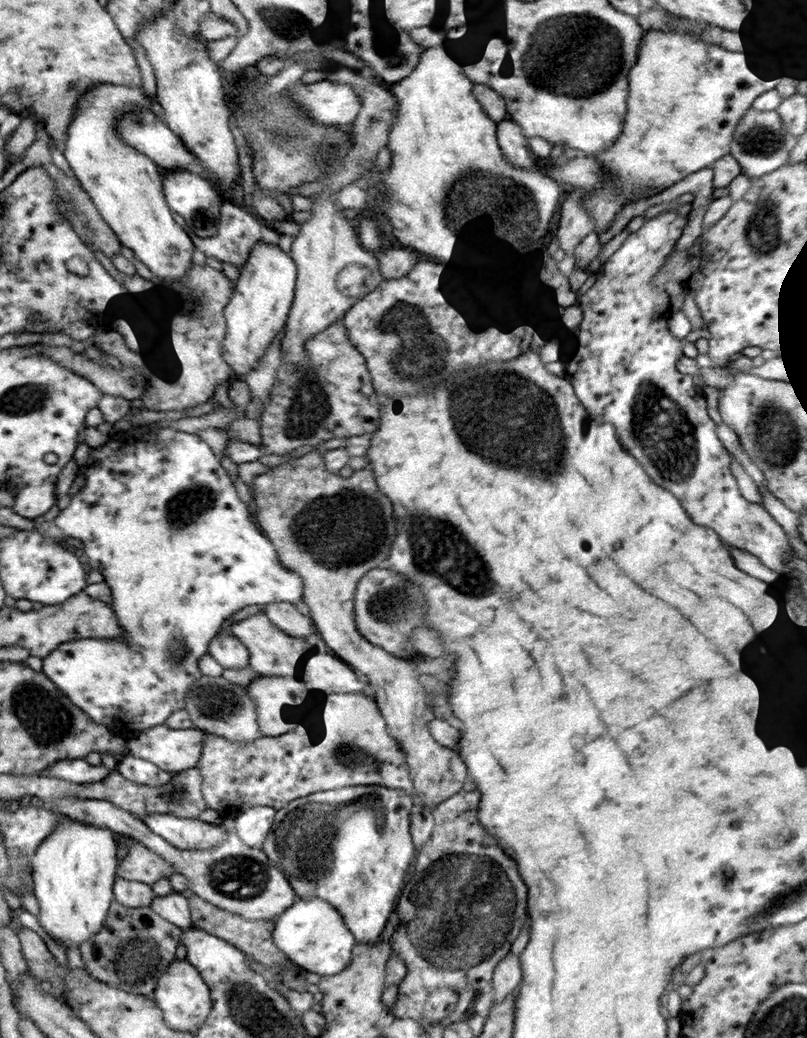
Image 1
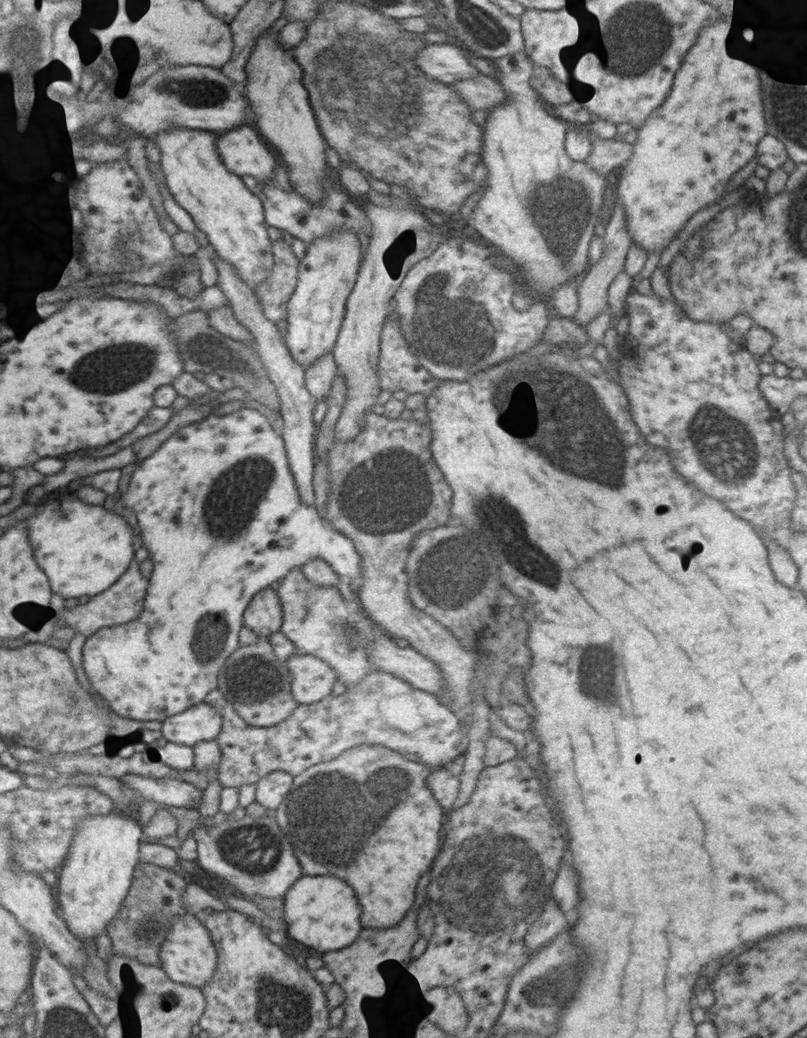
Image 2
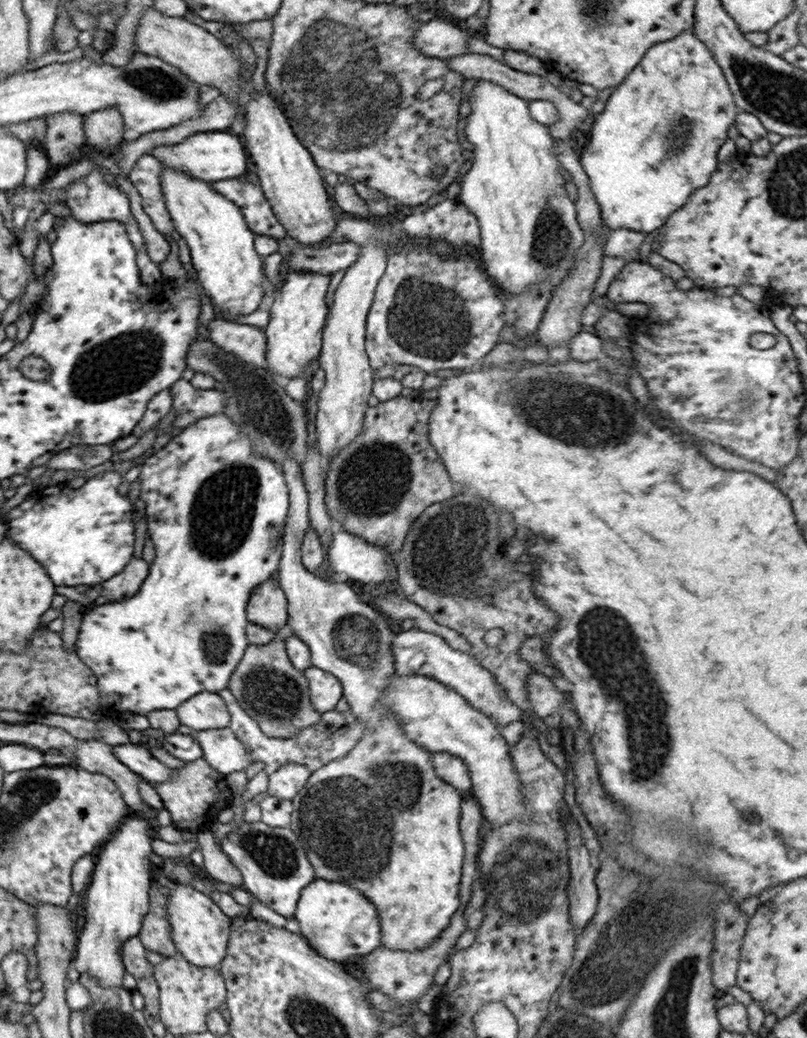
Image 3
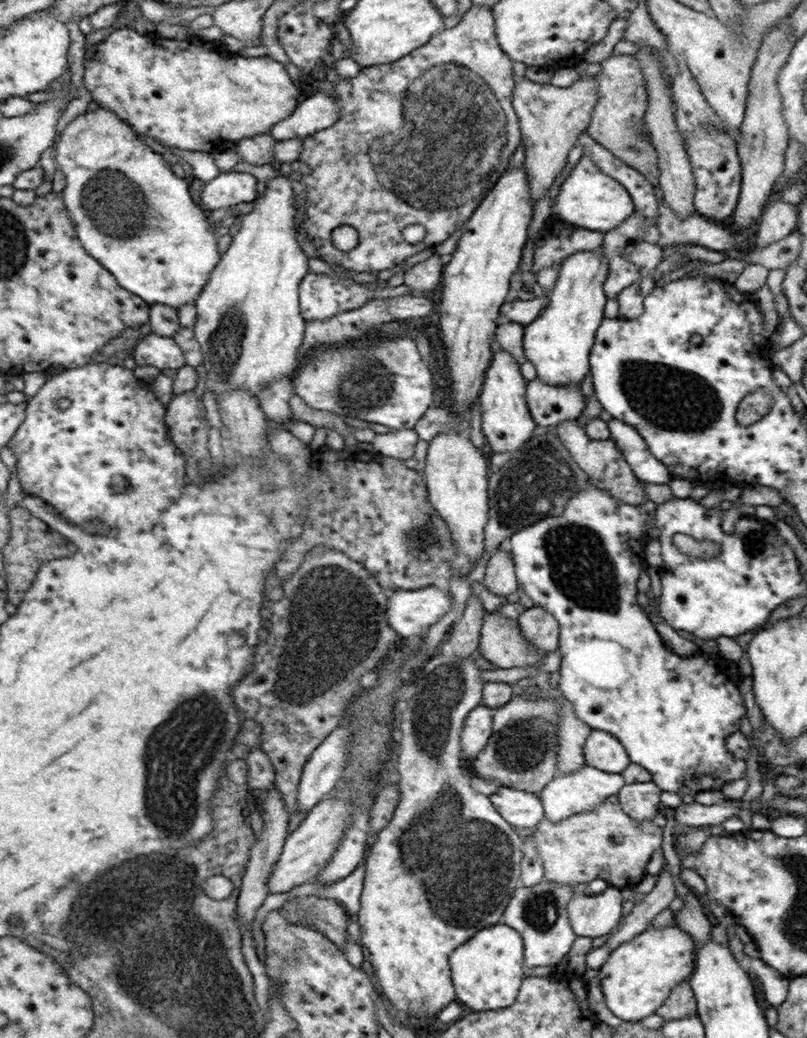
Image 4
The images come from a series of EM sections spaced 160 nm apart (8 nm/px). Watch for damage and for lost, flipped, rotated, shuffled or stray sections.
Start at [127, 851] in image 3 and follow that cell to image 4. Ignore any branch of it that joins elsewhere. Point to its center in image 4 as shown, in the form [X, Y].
[735, 1031]

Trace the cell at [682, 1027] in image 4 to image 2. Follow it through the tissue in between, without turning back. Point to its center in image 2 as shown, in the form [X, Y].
[34, 904]

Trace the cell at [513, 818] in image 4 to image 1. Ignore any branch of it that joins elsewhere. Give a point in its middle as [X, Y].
[253, 827]

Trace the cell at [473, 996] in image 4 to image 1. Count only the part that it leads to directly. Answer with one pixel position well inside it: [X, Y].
[312, 934]

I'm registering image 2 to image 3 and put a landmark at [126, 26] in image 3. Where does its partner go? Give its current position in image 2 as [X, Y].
[152, 31]

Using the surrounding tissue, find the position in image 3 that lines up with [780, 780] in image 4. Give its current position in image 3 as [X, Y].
[33, 712]

